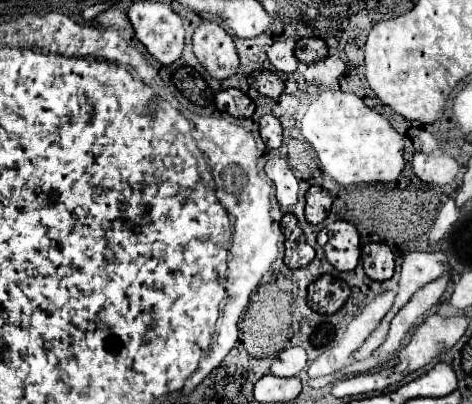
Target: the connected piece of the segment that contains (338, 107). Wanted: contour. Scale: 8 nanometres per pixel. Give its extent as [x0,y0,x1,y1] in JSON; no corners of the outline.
[301,89,403,183]

